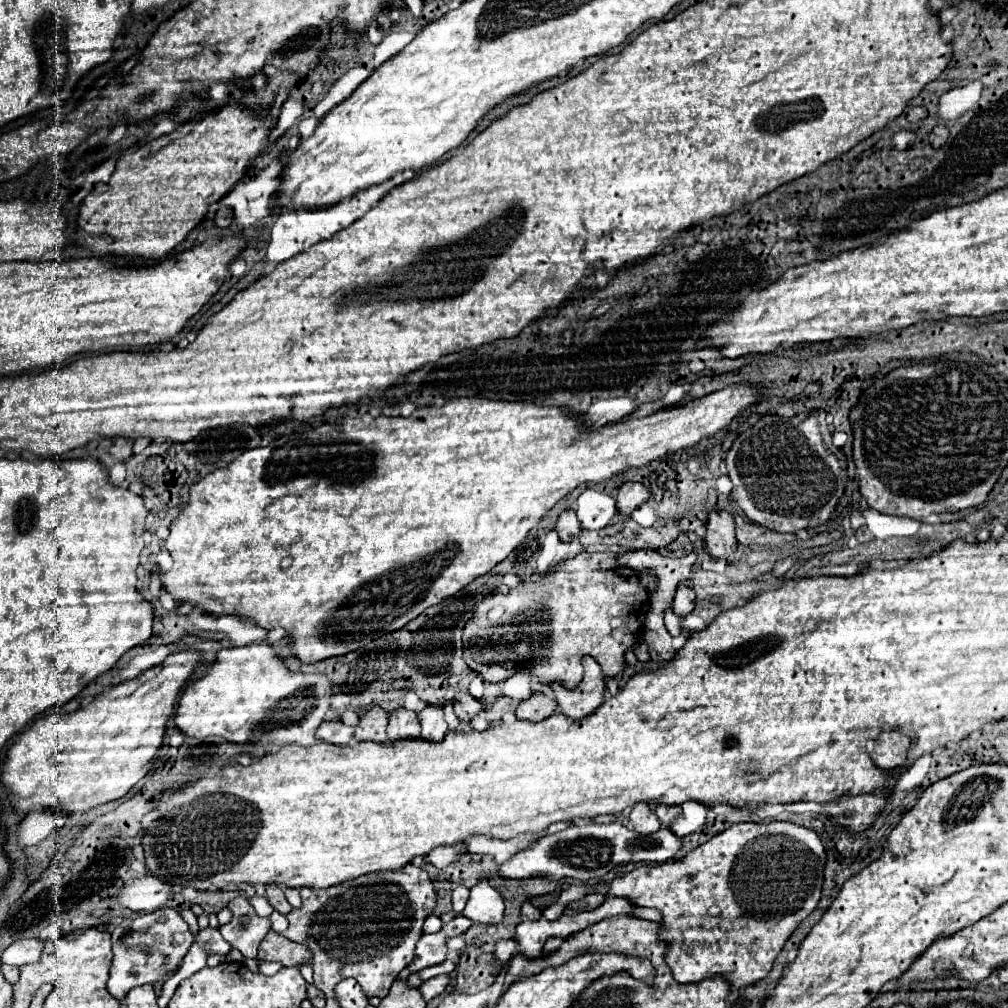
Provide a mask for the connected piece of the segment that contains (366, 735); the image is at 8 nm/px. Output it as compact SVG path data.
M379 706L369 708L361 716L359 726L355 728L355 740L357 742L387 742L387 732L385 732L387 718L389 714L383 708Z

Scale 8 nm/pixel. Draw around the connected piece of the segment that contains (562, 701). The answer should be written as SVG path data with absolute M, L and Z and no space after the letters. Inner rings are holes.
M583 658L583 668L585 676L577 688L565 690L559 684L551 686L559 704L559 712L571 720L593 714L605 700L605 678L601 674L601 666L593 658Z

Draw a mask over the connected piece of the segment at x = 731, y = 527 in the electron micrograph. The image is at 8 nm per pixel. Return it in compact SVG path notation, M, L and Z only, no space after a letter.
M711 510L707 520L707 536L705 548L715 558L731 558L735 546L735 520L733 514L723 510Z

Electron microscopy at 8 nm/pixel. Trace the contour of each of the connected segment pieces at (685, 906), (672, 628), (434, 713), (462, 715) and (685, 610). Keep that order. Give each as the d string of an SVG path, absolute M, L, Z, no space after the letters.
M745 822L745 824L733 824L731 828L727 828L725 832L713 836L709 842L701 844L699 848L691 850L683 860L677 862L667 862L667 864L649 864L649 866L639 866L633 872L625 874L625 876L617 876L611 886L607 896L613 898L625 898L629 900L633 906L649 906L649 908L657 908L661 912L661 930L659 930L659 940L667 944L667 952L665 952L665 962L671 968L671 974L677 982L681 984L689 984L689 982L701 982L705 978L713 978L713 976L723 976L729 986L733 990L745 988L755 984L757 980L765 978L775 962L775 958L779 956L783 944L787 942L787 938L791 936L791 932L795 930L795 926L805 920L817 906L819 898L821 898L821 886L823 886L823 870L825 870L825 850L823 844L819 840L817 834L813 834L813 830L791 824L791 822L769 822L769 824L753 824L753 822Z
M671 610L665 612L665 626L667 626L667 632L669 632L671 636L679 636L679 632L681 632L681 622L679 622L679 618L677 618Z
M427 706L419 712L421 722L421 738L427 742L441 742L447 734L447 722L443 718L443 710L439 706Z
M463 694L459 700L455 700L453 706L455 706L457 718L463 722L471 722L479 714L479 710L483 710L481 702L477 702L471 694Z
M679 586L677 594L675 594L675 600L673 600L673 612L677 616L687 616L689 612L693 612L693 608L695 608L695 592L693 592L693 588Z

